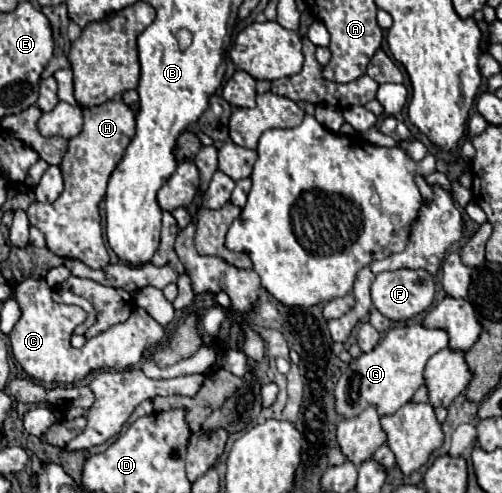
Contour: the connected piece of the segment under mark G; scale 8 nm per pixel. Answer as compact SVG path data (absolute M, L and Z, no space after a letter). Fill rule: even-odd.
M422 322L390 328L372 352L363 353L356 358L356 362L352 360L346 372L340 376L334 388L336 412L350 418L362 412L366 404L374 404L382 416L394 414L402 404L412 400L414 392L424 384L424 368L428 360L446 346L448 334L440 328L428 328Z

